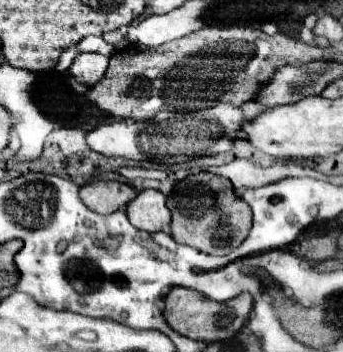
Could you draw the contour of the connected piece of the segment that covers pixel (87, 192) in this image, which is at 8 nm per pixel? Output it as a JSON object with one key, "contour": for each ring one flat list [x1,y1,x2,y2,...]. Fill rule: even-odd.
{"contour":[[112,179,90,181,80,189,80,197,84,205,100,215,118,211,120,207,128,205,136,195,138,193,132,185,122,181,112,181]]}

